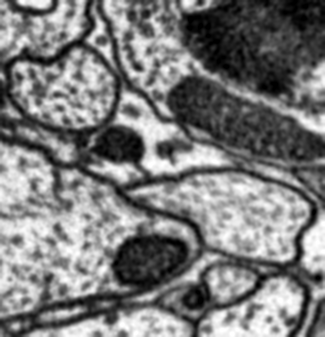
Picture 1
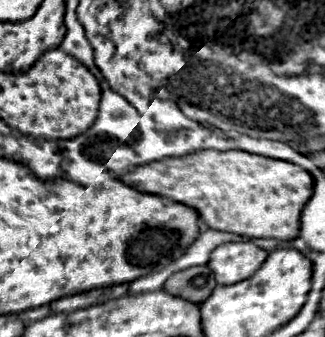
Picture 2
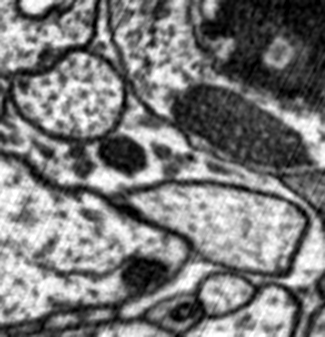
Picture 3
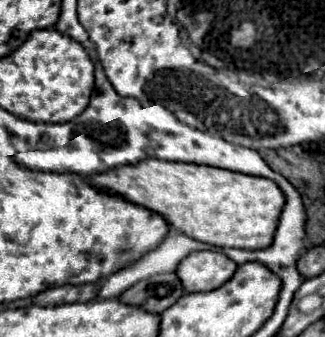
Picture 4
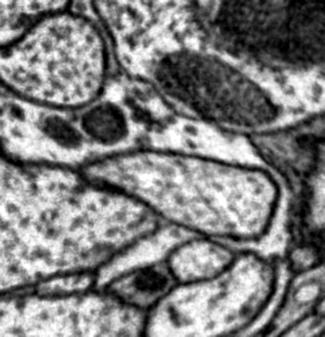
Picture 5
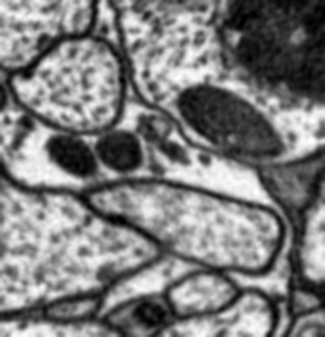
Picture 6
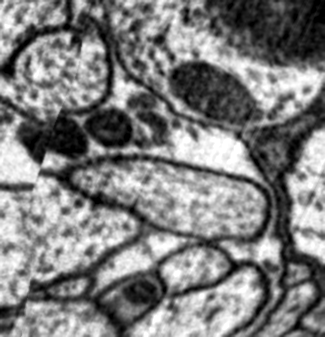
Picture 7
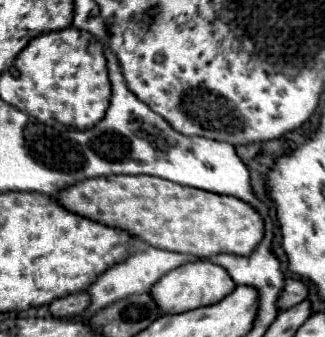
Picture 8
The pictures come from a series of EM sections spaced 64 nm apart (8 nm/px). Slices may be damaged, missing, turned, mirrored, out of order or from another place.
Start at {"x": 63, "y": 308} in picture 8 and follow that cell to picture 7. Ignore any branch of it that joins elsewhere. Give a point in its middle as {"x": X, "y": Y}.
{"x": 69, "y": 288}

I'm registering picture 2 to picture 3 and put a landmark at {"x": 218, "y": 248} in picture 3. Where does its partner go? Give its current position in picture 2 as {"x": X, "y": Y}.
{"x": 220, "y": 216}

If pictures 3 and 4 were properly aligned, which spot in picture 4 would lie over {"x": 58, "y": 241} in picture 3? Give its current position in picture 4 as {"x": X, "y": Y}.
{"x": 44, "y": 220}

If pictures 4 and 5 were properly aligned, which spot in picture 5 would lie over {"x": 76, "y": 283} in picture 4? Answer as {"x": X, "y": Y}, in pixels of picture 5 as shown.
{"x": 75, "y": 273}

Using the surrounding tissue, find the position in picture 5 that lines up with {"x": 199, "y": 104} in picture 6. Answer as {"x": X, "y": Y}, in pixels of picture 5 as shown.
{"x": 181, "y": 72}

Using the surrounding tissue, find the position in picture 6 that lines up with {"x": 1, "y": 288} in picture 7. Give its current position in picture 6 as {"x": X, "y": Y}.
{"x": 9, "y": 290}

